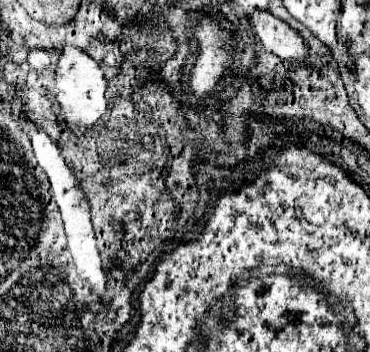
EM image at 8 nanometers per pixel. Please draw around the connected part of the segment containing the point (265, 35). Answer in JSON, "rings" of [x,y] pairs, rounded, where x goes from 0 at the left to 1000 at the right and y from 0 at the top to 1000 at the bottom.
{"rings":[[[697,31],[676,48],[676,65],[686,71],[692,99],[703,105],[719,145],[751,156],[757,168],[778,168],[778,173],[832,168],[838,134],[822,116],[822,105],[811,99],[811,88],[800,88],[778,65],[757,60],[735,37]]]}

